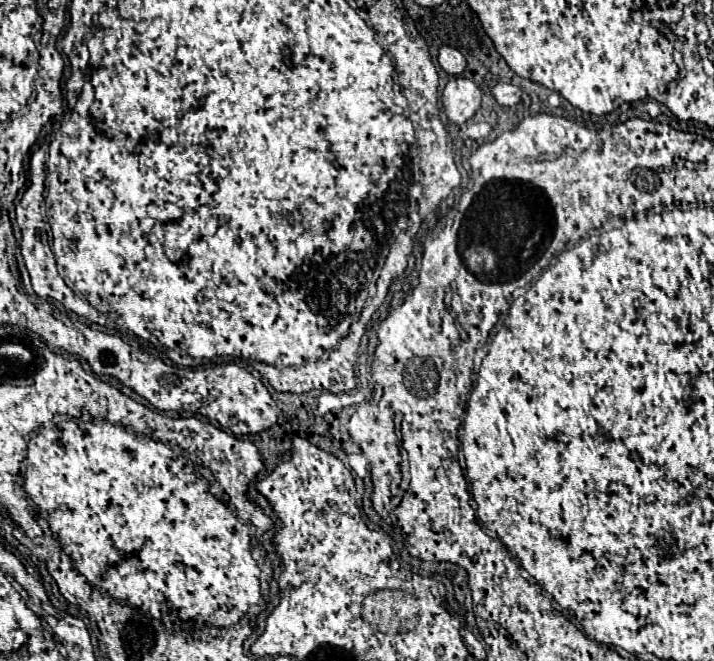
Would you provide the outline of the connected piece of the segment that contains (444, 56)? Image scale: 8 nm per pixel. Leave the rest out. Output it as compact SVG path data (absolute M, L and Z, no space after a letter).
M441 46L437 60L439 60L439 66L441 66L447 74L453 74L453 76L463 74L463 70L465 70L465 66L467 66L463 54L461 54L459 50L451 48L451 46Z

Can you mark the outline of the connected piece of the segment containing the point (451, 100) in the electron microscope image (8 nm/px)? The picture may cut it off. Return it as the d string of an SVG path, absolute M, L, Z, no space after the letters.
M451 78L441 96L447 118L455 124L467 122L481 104L481 90L467 78Z

